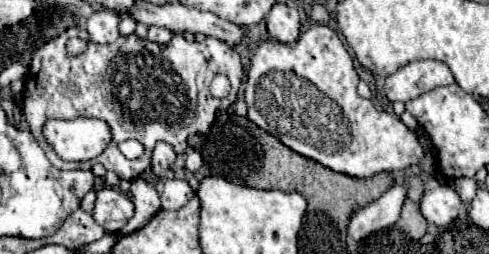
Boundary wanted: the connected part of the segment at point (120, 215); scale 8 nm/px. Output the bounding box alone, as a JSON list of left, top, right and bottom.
[93,186,135,232]

